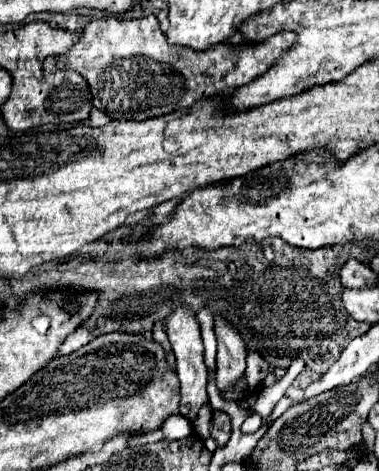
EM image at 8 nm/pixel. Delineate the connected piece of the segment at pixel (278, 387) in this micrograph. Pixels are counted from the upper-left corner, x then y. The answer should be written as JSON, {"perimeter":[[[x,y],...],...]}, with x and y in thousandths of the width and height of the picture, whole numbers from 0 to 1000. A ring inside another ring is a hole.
{"perimeter":[[[778,764],[778,769],[768,773],[763,790],[757,790],[731,815],[720,815],[720,820],[710,820],[710,824],[694,824],[694,828],[683,832],[683,849],[678,849],[678,858],[668,862],[668,870],[673,870],[689,887],[704,887],[704,883],[715,879],[720,862],[731,858],[731,849],[752,837],[752,828],[768,820],[768,811],[784,803],[784,794],[789,794],[794,786],[799,786],[799,764]]]}

